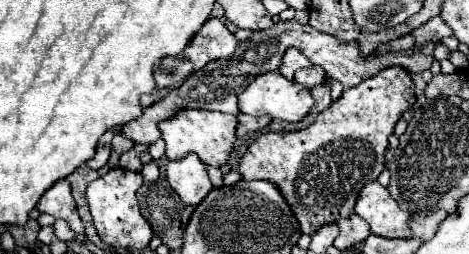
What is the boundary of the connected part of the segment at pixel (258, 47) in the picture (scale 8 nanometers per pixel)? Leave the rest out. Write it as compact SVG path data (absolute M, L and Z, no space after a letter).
M280 20L276 24L272 24L268 30L260 30L254 32L250 40L244 40L238 44L236 52L232 58L226 60L214 60L210 64L206 64L206 68L194 72L180 88L168 92L162 100L154 102L152 106L144 108L144 114L132 122L128 122L126 126L122 126L122 134L132 140L134 144L154 144L160 138L158 132L158 122L164 120L166 116L172 116L178 108L210 108L210 110L218 110L218 112L226 112L226 114L234 114L238 116L238 94L262 72L270 72L270 70L278 70L278 66L282 64L282 56L286 48L298 48L312 64L318 64L326 70L328 76L336 78L338 82L342 82L344 86L356 86L362 80L378 74L384 68L390 66L402 66L408 72L422 72L426 68L430 68L432 64L432 46L434 42L428 42L424 46L424 50L410 50L410 52L388 52L382 56L368 56L362 58L358 52L356 44L342 44L338 38L318 32L314 30L310 24L300 24L298 20Z

